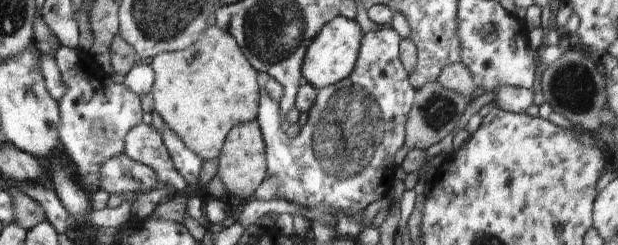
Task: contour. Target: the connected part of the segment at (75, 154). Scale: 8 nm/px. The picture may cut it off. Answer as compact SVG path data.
M60 45L54 56L66 85L63 98L59 100L62 152L69 156L72 166L76 168L75 174L81 186L88 193L95 193L100 188L102 165L124 153L124 136L141 123L143 111L140 98L97 67L90 53L81 48Z

